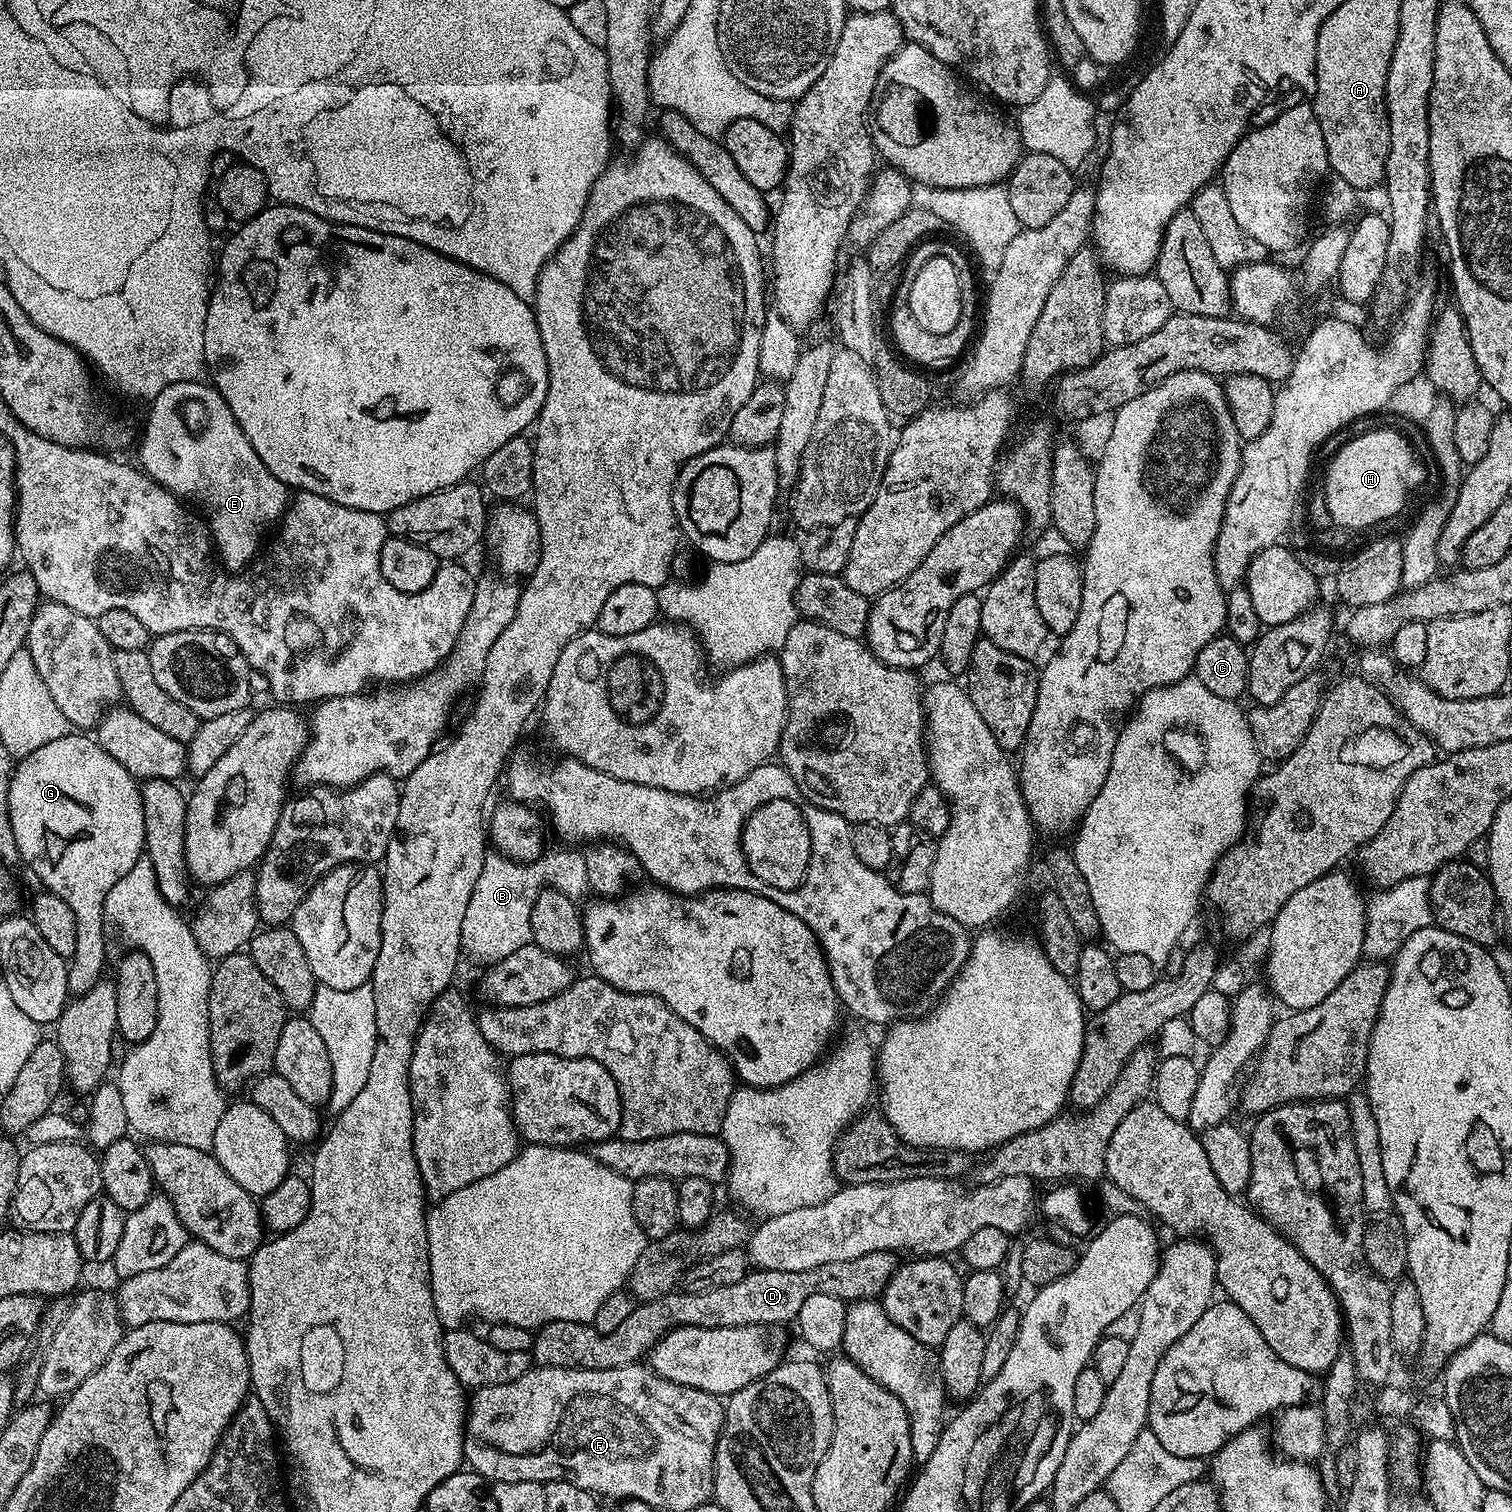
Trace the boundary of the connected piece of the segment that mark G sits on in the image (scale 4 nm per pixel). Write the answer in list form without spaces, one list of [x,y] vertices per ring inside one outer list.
[[[69,734],[62,738],[54,738],[54,742],[46,742],[46,746],[40,747],[39,750],[34,750],[34,754],[23,757],[13,767],[12,781],[10,782],[10,802],[8,805],[10,806],[10,826],[14,826],[14,842],[18,842],[20,860],[23,863],[28,863],[29,870],[44,883],[41,885],[47,891],[58,894],[58,898],[62,898],[62,902],[66,902],[66,906],[70,906],[70,910],[74,910],[74,918],[78,922],[78,946],[74,950],[72,957],[67,961],[68,995],[72,998],[81,996],[90,990],[94,990],[94,986],[102,982],[103,976],[100,975],[103,974],[104,963],[108,960],[108,944],[104,941],[104,928],[106,929],[104,907],[106,906],[107,892],[120,878],[124,878],[133,869],[140,856],[145,855],[144,815],[142,814],[140,784],[136,777],[128,773],[126,766],[114,762],[114,758],[110,758],[110,754],[106,754],[106,750],[102,750],[102,746],[91,735]]]

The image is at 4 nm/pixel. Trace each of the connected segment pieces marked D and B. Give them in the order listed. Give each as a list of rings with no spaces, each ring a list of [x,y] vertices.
[[[875,1251],[862,1254],[862,1258],[850,1258],[846,1262],[826,1262],[826,1266],[814,1266],[814,1270],[750,1270],[742,1278],[742,1282],[734,1282],[734,1286],[718,1286],[708,1288],[704,1292],[673,1290],[657,1300],[646,1300],[637,1303],[634,1314],[625,1318],[618,1330],[610,1330],[610,1334],[602,1334],[591,1323],[582,1322],[550,1322],[544,1324],[532,1337],[530,1353],[537,1365],[545,1368],[585,1368],[586,1370],[614,1370],[622,1366],[641,1363],[651,1353],[653,1346],[665,1336],[671,1328],[682,1326],[698,1326],[699,1328],[737,1328],[759,1324],[784,1324],[795,1321],[798,1310],[802,1310],[802,1302],[813,1294],[830,1294],[845,1302],[855,1302],[865,1298],[876,1298],[884,1291],[897,1267],[898,1258],[895,1253]]]
[[[576,848],[547,851],[533,861],[512,860],[498,850],[485,856],[482,875],[478,878],[462,920],[461,951],[478,964],[495,965],[513,951],[532,943],[530,917],[534,902],[545,887],[554,887],[576,903],[591,893],[584,852]]]

